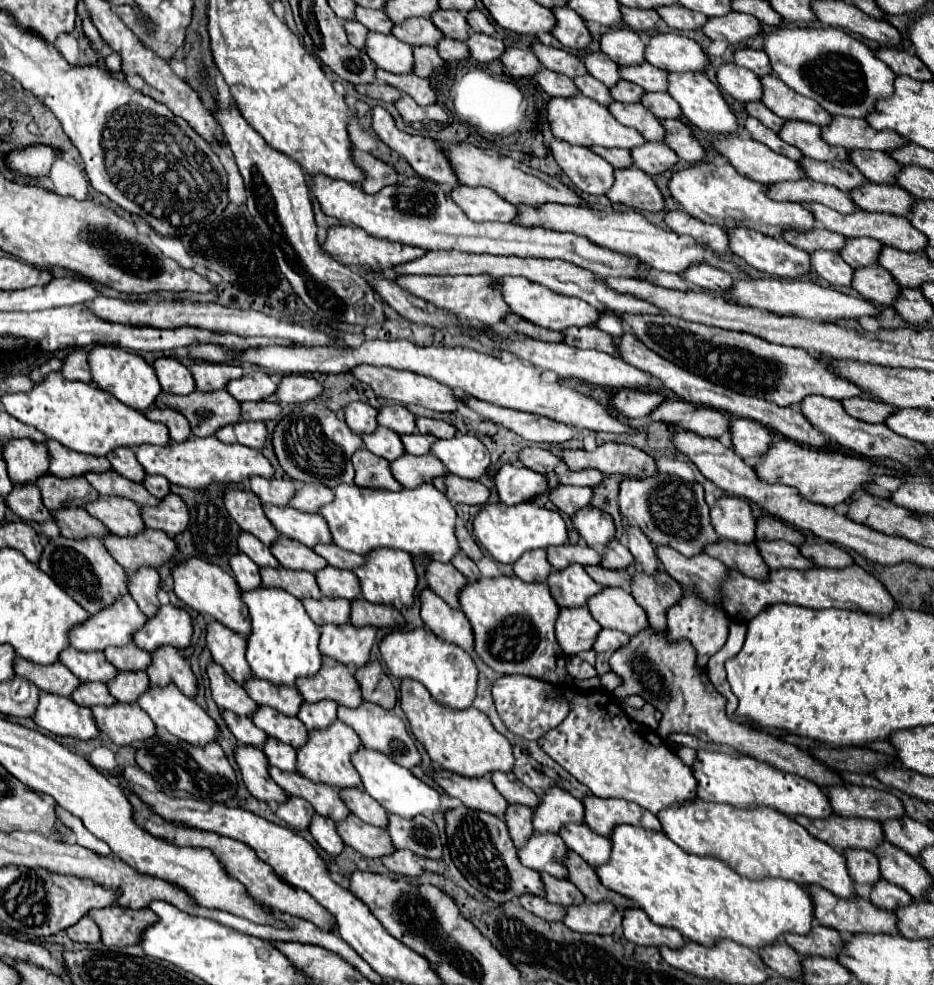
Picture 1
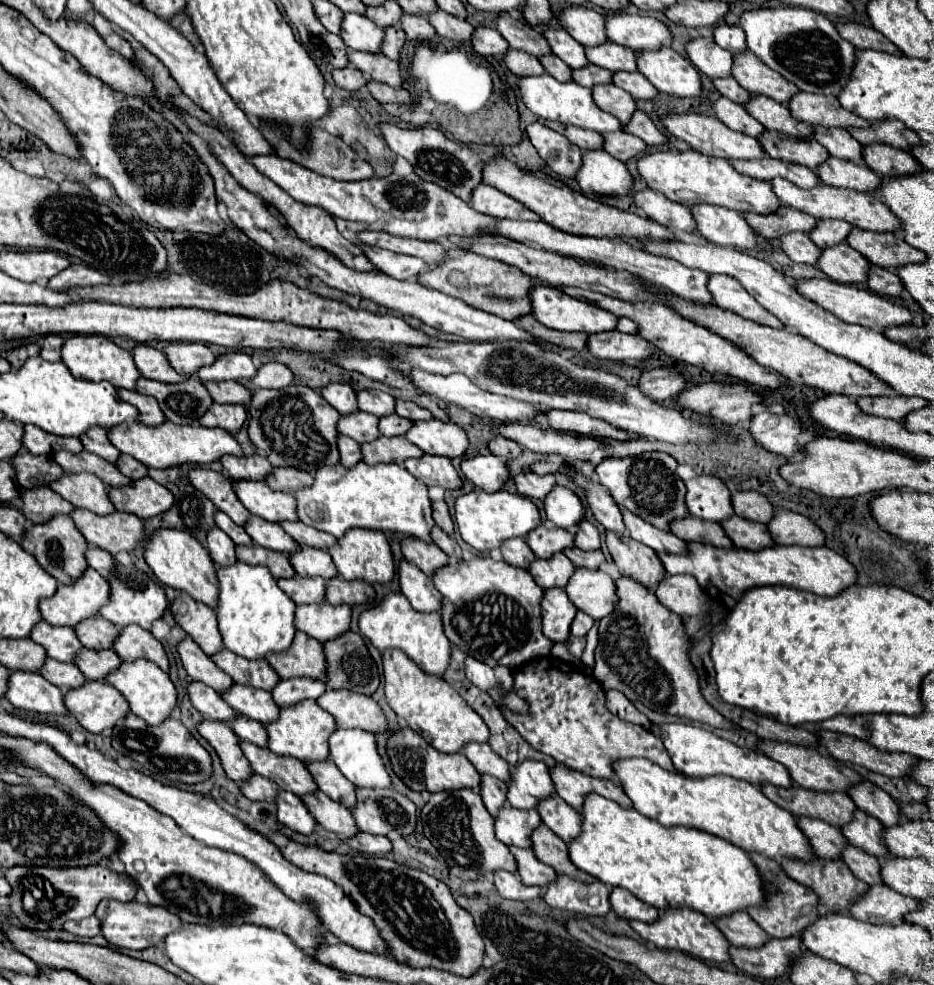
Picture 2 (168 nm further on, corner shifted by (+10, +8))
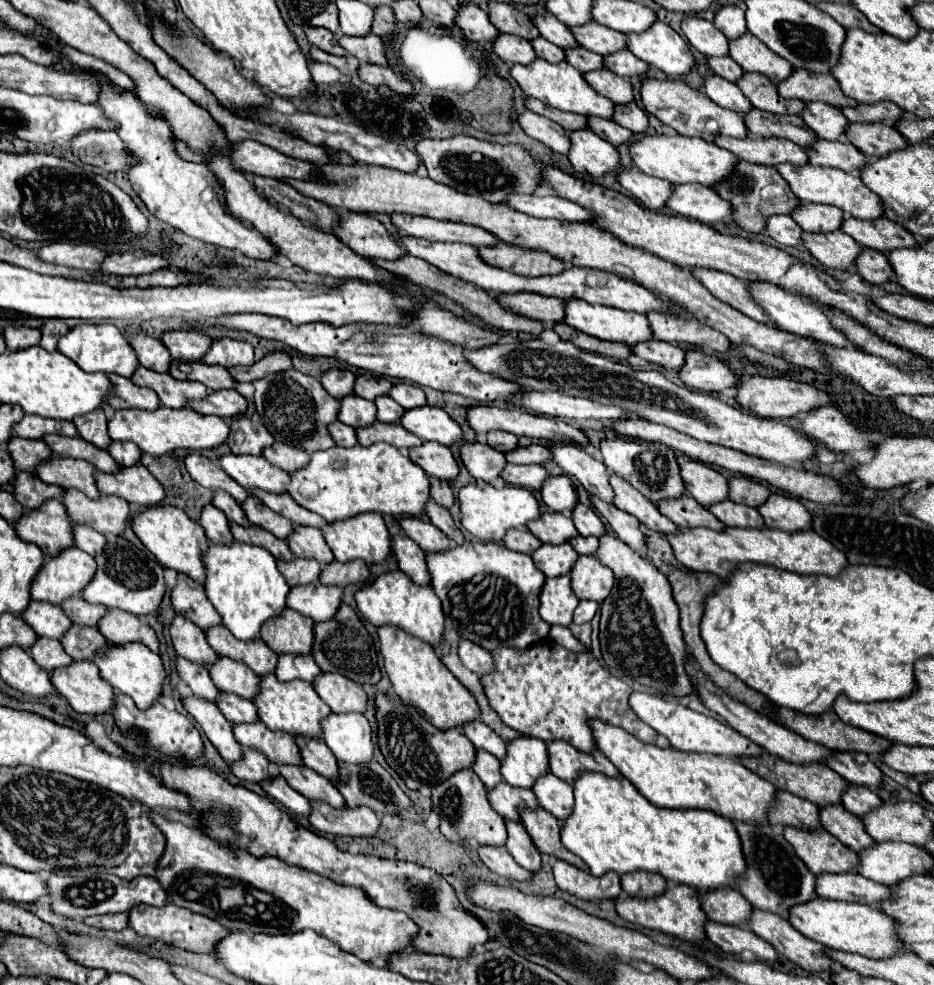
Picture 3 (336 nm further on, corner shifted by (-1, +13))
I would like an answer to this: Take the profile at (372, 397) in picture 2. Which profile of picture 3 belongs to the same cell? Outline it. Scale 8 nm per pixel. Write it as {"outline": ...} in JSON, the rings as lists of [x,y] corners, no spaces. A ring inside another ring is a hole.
{"outline":[[[360,375],[356,379],[356,395],[368,399],[368,401],[374,401],[376,397],[380,395],[388,395],[390,389],[394,385],[384,379],[384,377],[374,377],[374,375]]]}

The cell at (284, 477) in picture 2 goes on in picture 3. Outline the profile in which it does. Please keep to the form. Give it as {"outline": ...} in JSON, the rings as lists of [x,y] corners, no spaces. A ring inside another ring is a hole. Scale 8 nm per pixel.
{"outline":[[[274,443],[272,447],[268,447],[268,449],[264,451],[264,459],[266,459],[270,465],[274,465],[274,467],[286,471],[286,473],[294,473],[294,471],[298,471],[298,469],[302,469],[302,467],[308,465],[310,455],[304,453],[302,449],[292,447],[292,445]]]}

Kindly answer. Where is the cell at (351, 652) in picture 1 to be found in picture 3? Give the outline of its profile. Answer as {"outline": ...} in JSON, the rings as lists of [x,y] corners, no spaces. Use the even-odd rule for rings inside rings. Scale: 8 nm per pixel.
{"outline":[[[316,583],[292,587],[288,595],[288,607],[304,617],[310,617],[314,623],[332,621],[340,605],[342,605],[342,587],[324,587]]]}

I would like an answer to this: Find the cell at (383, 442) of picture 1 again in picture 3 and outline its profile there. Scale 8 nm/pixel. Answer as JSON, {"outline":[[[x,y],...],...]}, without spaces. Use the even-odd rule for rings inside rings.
{"outline":[[[344,397],[338,419],[350,427],[366,427],[376,423],[376,405],[372,401],[364,401],[362,397]]]}

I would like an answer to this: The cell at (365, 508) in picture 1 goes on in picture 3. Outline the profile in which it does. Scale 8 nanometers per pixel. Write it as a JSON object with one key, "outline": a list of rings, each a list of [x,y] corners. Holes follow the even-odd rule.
{"outline":[[[374,443],[370,447],[356,445],[352,449],[338,447],[314,453],[310,463],[292,473],[290,479],[290,497],[298,501],[298,505],[324,517],[328,523],[370,511],[382,515],[420,517],[430,501],[430,481],[424,469],[388,443]]]}

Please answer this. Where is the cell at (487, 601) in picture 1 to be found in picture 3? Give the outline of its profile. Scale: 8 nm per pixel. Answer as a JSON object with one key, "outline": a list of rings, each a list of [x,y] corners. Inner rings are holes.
{"outline":[[[466,541],[456,549],[426,555],[426,563],[432,575],[432,589],[442,601],[444,615],[450,617],[452,627],[460,633],[462,639],[468,639],[486,651],[496,651],[500,647],[530,649],[532,645],[538,645],[548,639],[550,625],[540,617],[540,593],[546,583],[546,577],[536,569],[530,555],[510,551],[498,543]]]}

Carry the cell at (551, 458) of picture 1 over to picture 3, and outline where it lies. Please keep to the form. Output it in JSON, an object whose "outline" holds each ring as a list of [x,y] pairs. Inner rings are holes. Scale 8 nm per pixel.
{"outline":[[[490,431],[486,437],[488,437],[488,445],[502,453],[510,453],[518,447],[518,437],[506,431]]]}

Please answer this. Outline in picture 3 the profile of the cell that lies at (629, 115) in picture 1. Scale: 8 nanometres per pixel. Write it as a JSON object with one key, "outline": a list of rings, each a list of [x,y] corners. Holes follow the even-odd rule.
{"outline":[[[598,69],[598,71],[592,71],[592,73],[586,73],[586,79],[596,93],[608,97],[616,105],[626,105],[626,103],[634,101],[630,81],[616,77],[608,69]]]}

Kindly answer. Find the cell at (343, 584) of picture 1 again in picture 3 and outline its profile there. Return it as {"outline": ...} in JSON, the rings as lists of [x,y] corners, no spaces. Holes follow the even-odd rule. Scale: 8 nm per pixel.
{"outline":[[[294,527],[294,533],[288,539],[290,551],[302,559],[314,559],[320,565],[328,565],[334,561],[334,553],[322,537],[320,529],[312,527]]]}

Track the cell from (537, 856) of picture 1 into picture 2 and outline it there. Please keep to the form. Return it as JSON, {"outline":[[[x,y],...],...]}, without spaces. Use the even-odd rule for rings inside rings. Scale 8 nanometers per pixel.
{"outline":[[[505,804],[495,818],[495,836],[507,846],[531,846],[529,834],[541,824],[537,810],[517,810]]]}

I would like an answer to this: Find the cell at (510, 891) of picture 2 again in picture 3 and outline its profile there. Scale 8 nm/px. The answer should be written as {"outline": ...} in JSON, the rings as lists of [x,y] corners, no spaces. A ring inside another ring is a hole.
{"outline":[[[478,847],[478,855],[484,861],[484,865],[494,871],[500,877],[514,879],[514,881],[530,881],[534,875],[526,869],[522,869],[512,855],[506,849],[496,849],[496,847]]]}

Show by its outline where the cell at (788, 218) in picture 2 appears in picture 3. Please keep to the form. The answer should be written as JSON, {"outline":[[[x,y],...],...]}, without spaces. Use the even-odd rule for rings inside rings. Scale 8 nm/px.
{"outline":[[[740,161],[736,167],[736,173],[724,181],[724,185],[716,187],[716,193],[730,201],[734,207],[734,221],[750,231],[750,233],[766,233],[766,219],[772,215],[790,215],[800,207],[800,201],[790,191],[788,183],[782,179],[782,175],[774,167],[754,165],[748,161]]]}

